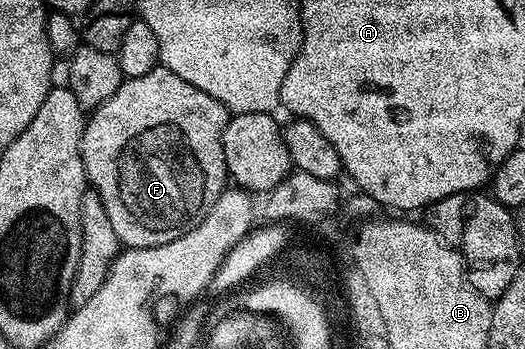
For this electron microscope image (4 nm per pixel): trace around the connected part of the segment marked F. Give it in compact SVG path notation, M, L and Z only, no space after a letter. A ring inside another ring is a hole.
M157 66L154 70L150 70L150 74L142 74L133 80L125 79L119 90L87 117L80 143L84 175L91 191L96 192L98 198L102 198L102 206L106 206L106 214L114 226L114 234L118 234L124 248L149 248L150 246L162 246L166 242L174 242L174 238L186 234L212 209L214 202L218 202L218 198L230 180L222 150L222 134L226 130L229 119L228 107L218 102L218 98L210 98L210 94L198 90L198 86L190 86L190 82L178 78L178 74L174 74L169 68L163 66Z

